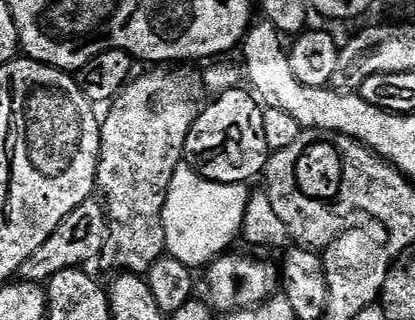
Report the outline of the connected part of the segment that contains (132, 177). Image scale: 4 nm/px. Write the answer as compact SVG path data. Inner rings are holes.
M154 67L151 73L146 73L143 77L135 76L133 80L127 84L126 88L114 98L109 106L110 114L100 121L102 131L102 142L100 143L100 151L98 152L98 179L96 182L97 192L100 194L100 200L106 207L106 220L108 221L108 231L106 242L102 248L102 256L100 264L106 269L114 269L113 271L125 271L128 273L137 273L139 275L146 274L152 267L152 263L156 263L166 253L166 240L164 239L164 223L162 222L162 212L164 211L164 203L168 199L168 187L172 183L172 175L176 171L176 167L183 160L182 148L188 139L188 131L192 127L196 116L196 108L194 109L194 101L190 98L190 89L177 77L174 73L169 73L169 68Z

